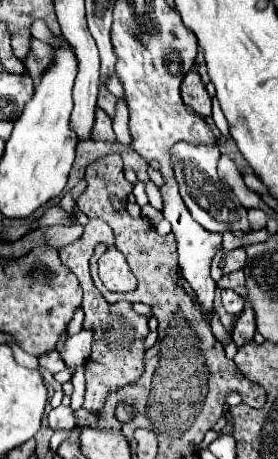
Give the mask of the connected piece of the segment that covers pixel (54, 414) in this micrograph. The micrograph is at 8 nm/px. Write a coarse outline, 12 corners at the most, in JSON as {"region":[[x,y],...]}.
{"region":[[71,407],[51,409],[47,423],[53,431],[71,429]]}

